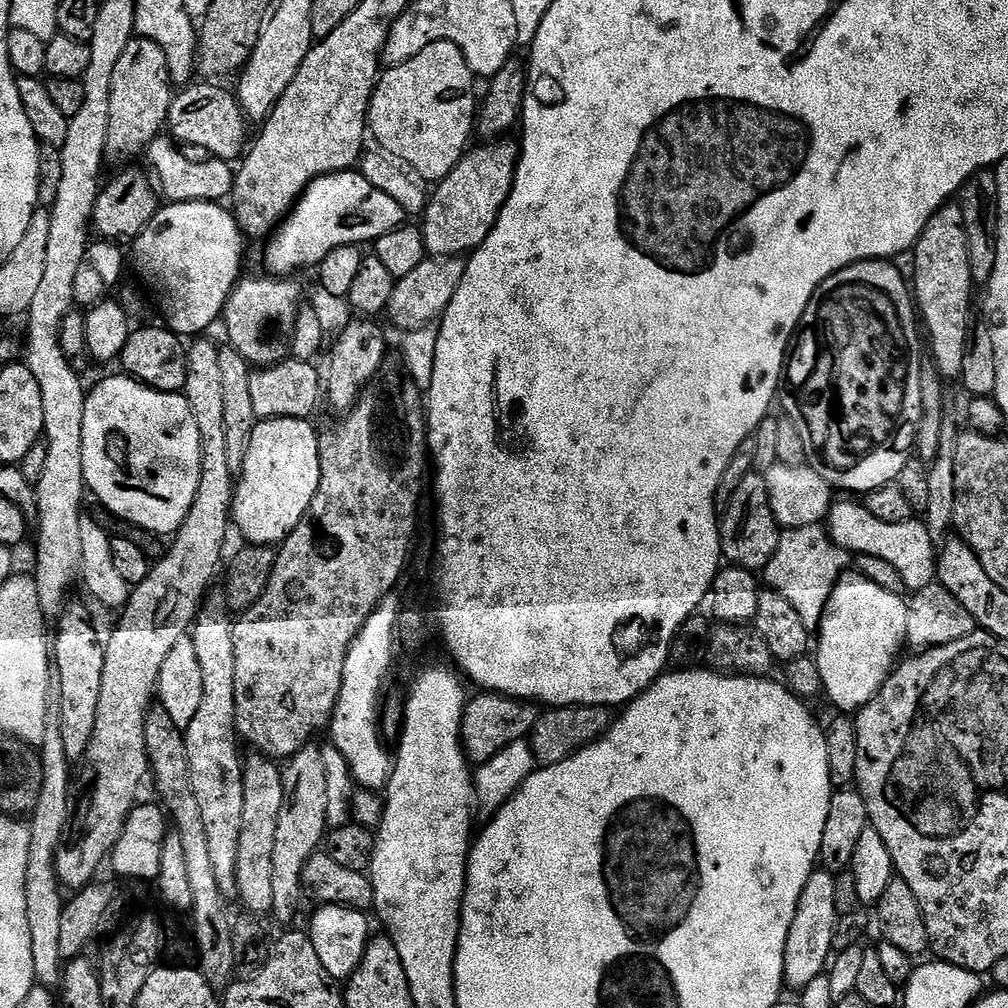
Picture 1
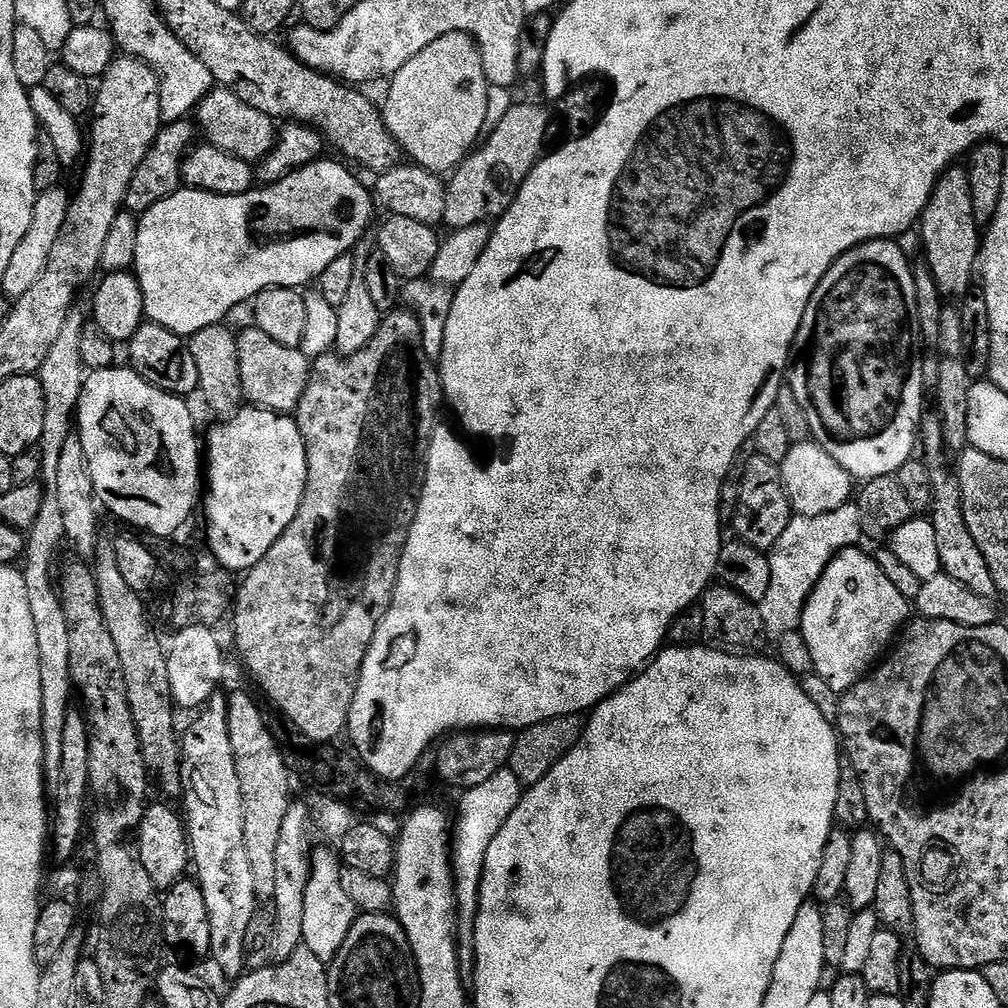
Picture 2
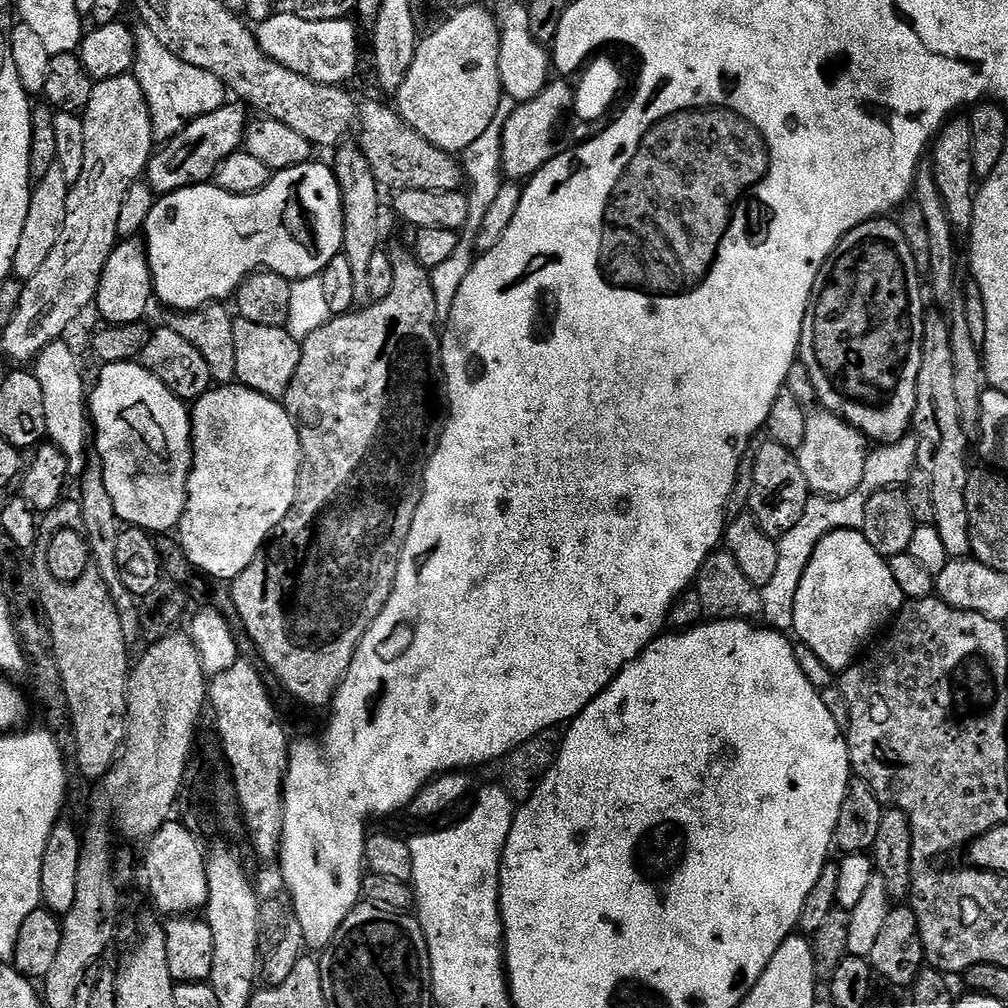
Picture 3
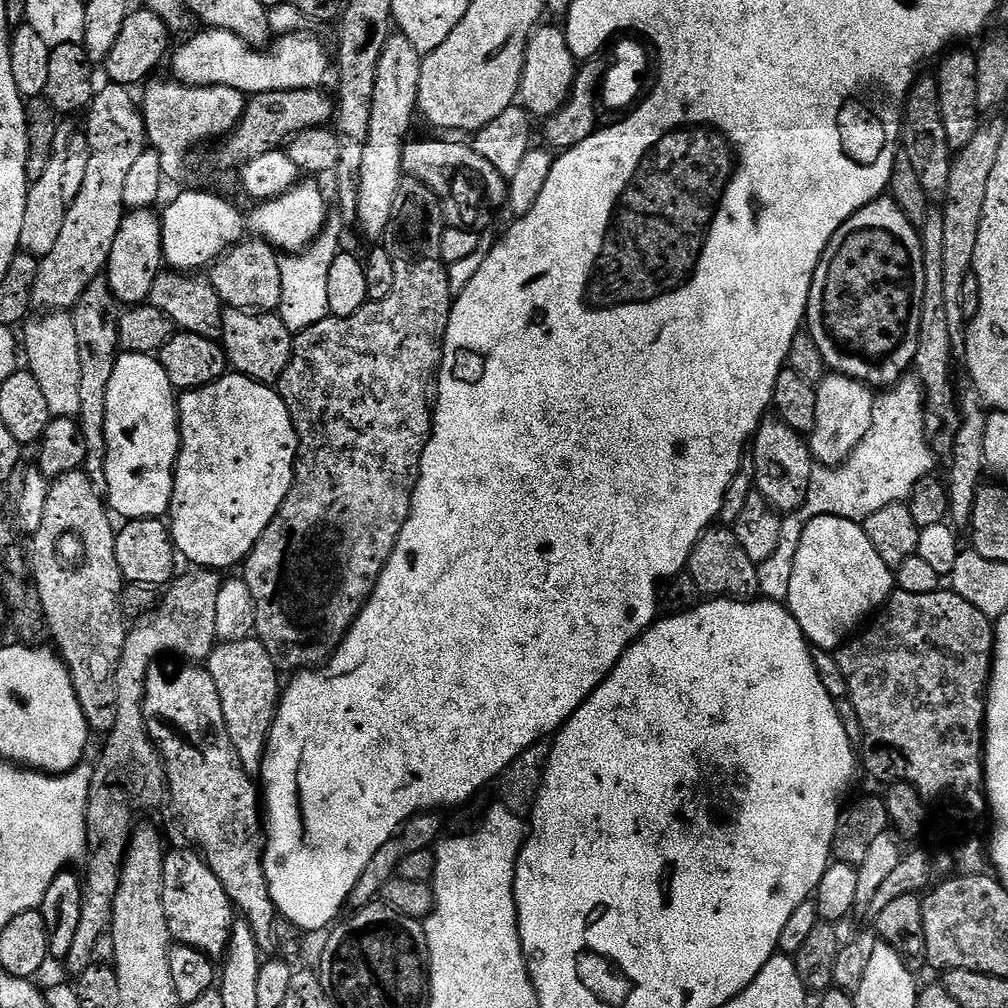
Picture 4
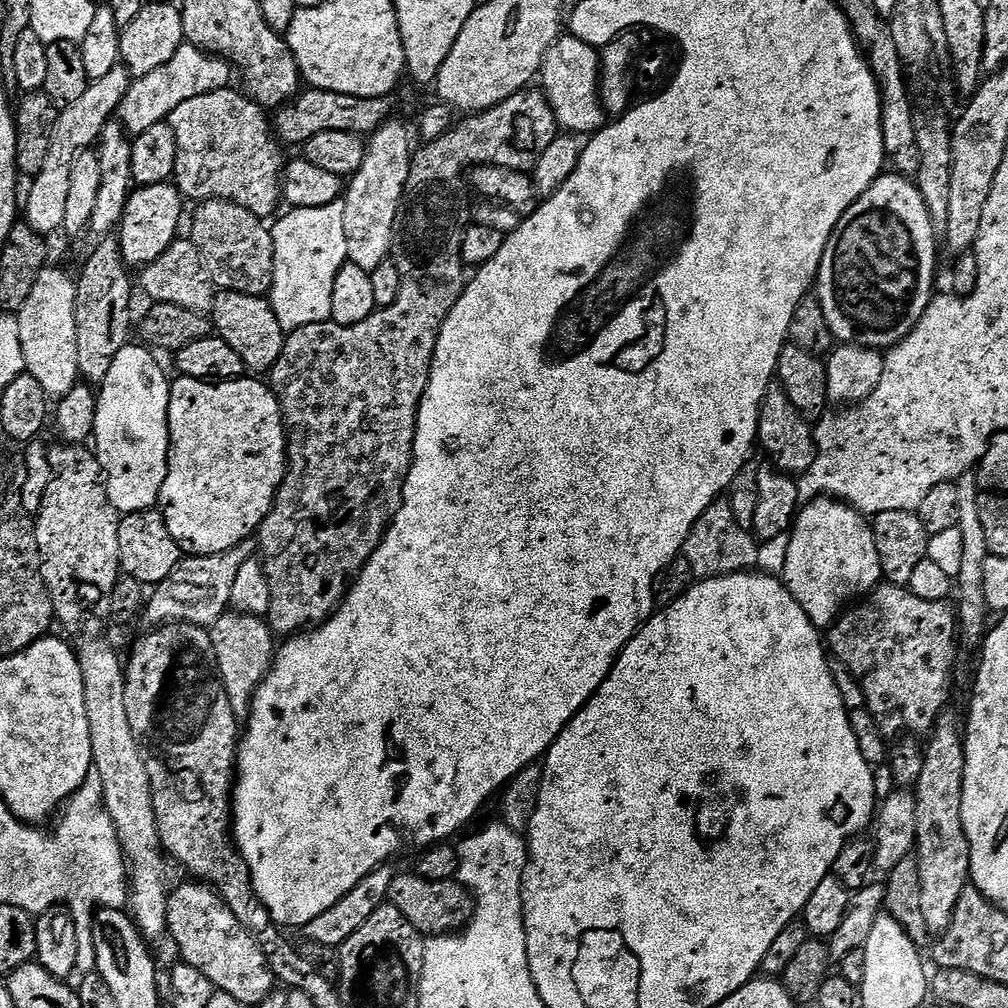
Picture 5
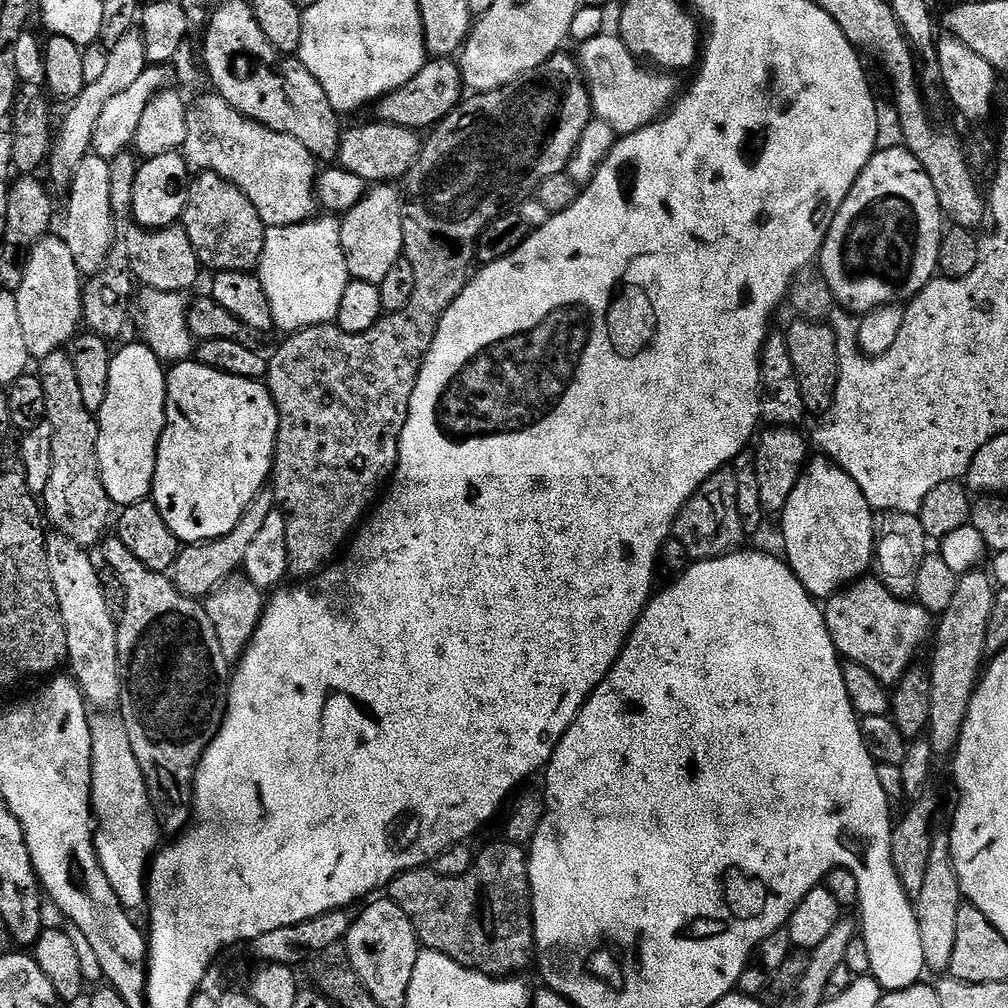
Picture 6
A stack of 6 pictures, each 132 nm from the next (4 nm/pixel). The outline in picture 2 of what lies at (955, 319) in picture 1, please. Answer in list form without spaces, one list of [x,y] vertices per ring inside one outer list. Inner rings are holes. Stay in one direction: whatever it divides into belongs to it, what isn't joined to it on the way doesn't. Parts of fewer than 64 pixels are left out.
[[[953,166],[940,175],[918,221],[919,228],[920,240],[924,243],[922,256],[928,261],[941,297],[963,298],[973,287],[982,243],[982,225],[974,218],[967,167]]]

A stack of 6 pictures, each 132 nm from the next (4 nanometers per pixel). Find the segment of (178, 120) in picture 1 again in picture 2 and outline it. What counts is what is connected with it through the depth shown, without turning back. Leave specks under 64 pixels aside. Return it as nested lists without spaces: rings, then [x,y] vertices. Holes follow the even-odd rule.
[[[219,86],[213,87],[206,98],[202,98],[202,102],[196,107],[194,120],[207,143],[226,154],[234,154],[234,158],[242,158],[250,165],[263,160],[276,147],[277,121],[262,114],[262,110],[254,110],[254,106],[246,106],[246,102],[238,98],[238,94]]]

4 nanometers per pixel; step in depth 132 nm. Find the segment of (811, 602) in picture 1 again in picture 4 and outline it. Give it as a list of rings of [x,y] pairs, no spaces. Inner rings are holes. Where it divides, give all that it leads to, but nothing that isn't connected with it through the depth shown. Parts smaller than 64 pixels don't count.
[[[908,374],[895,386],[876,396],[870,430],[866,430],[866,438],[858,442],[844,463],[835,468],[820,466],[813,471],[802,506],[781,519],[782,538],[778,538],[778,550],[758,565],[759,595],[765,600],[787,601],[794,554],[804,525],[819,516],[841,516],[862,522],[870,518],[870,514],[882,510],[882,506],[905,503],[914,486],[918,486],[922,478],[933,475],[932,460],[934,453],[928,447],[928,438],[924,434],[924,389],[915,375]]]

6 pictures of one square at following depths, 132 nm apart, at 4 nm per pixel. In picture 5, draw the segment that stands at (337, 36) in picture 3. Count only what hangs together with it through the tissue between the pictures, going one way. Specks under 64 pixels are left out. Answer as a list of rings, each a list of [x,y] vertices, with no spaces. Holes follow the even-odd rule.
[[[184,43],[166,62],[166,66],[158,66],[151,74],[137,76],[132,85],[126,90],[126,98],[122,98],[118,119],[128,131],[129,136],[135,138],[142,134],[142,130],[150,130],[150,126],[165,123],[168,116],[182,102],[190,102],[190,98],[198,98],[198,94],[210,94],[214,90],[229,87],[234,80],[234,69],[223,56],[206,52],[197,48],[195,44]]]

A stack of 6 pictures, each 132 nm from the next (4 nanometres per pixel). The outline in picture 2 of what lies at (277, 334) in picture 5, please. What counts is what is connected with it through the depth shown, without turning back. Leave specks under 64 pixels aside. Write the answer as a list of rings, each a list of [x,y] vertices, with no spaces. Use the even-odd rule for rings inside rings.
[[[249,326],[237,335],[238,370],[242,370],[242,390],[245,401],[267,412],[281,414],[295,413],[298,402],[306,390],[306,382],[310,371],[310,360],[300,352],[299,348],[282,346],[274,342],[267,334],[255,326]]]

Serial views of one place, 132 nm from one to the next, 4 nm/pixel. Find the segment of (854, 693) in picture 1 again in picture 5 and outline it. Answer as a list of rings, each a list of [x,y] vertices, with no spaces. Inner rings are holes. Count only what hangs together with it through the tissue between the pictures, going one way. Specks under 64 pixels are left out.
[[[831,496],[807,501],[790,529],[782,579],[812,625],[821,630],[831,628],[853,601],[867,597],[881,583],[871,523],[855,508]]]

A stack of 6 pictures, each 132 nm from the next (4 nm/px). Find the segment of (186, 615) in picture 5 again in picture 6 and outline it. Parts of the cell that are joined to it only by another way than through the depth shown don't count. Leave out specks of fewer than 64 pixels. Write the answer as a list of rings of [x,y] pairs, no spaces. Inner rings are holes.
[[[268,490],[262,491],[254,498],[254,502],[250,502],[250,506],[246,506],[238,526],[234,526],[230,534],[217,540],[208,540],[205,544],[181,547],[176,565],[170,573],[176,583],[176,589],[193,598],[207,598],[221,588],[231,576],[237,575],[244,567],[247,548],[253,544],[254,537],[262,531],[262,525],[266,522],[266,518],[270,518],[273,510],[273,493]]]

